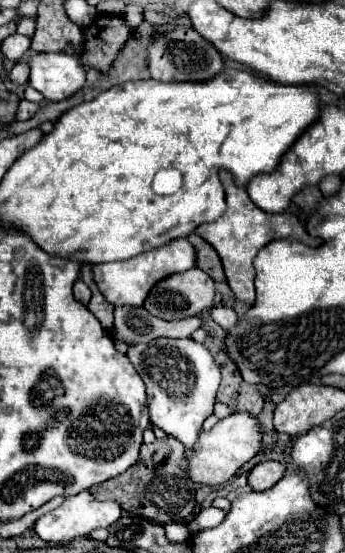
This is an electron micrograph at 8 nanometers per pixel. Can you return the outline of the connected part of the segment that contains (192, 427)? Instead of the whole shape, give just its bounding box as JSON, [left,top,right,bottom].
[127,337,221,453]

